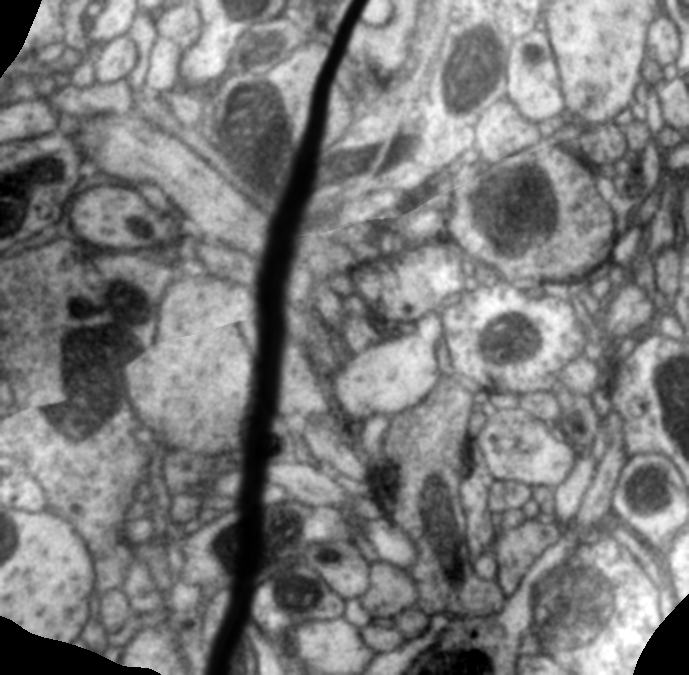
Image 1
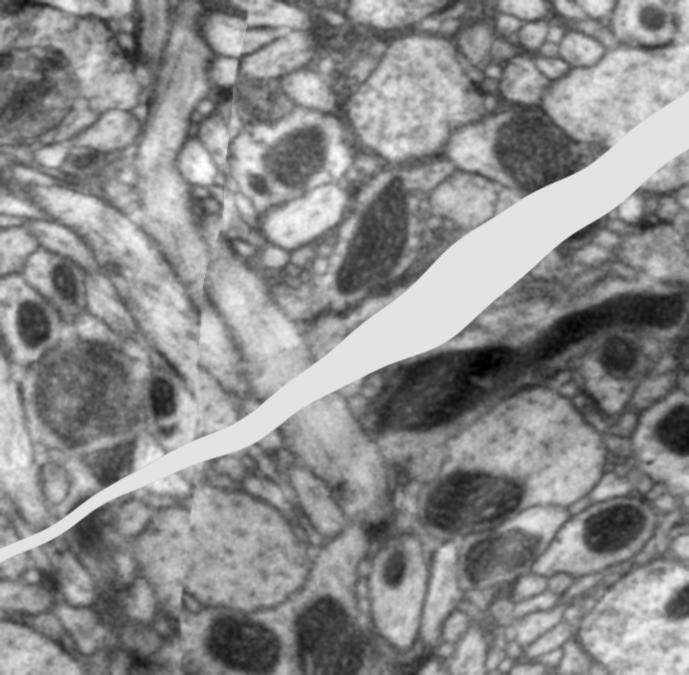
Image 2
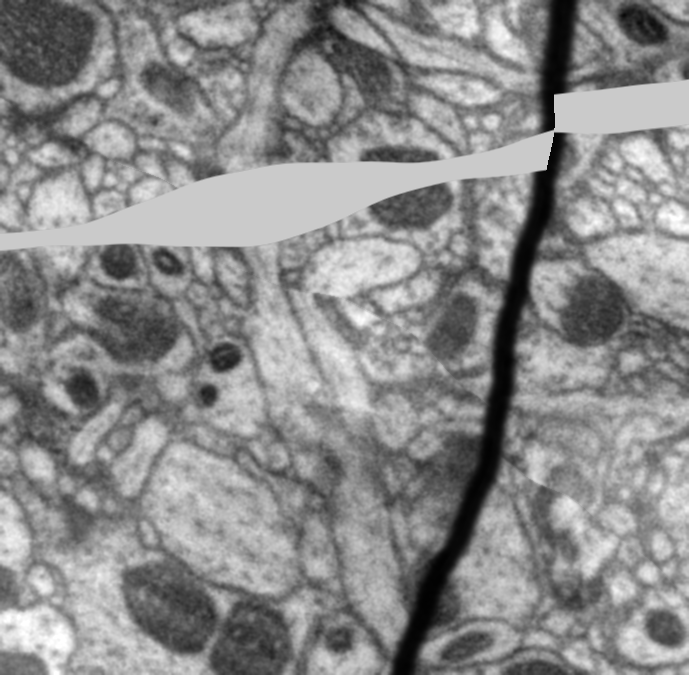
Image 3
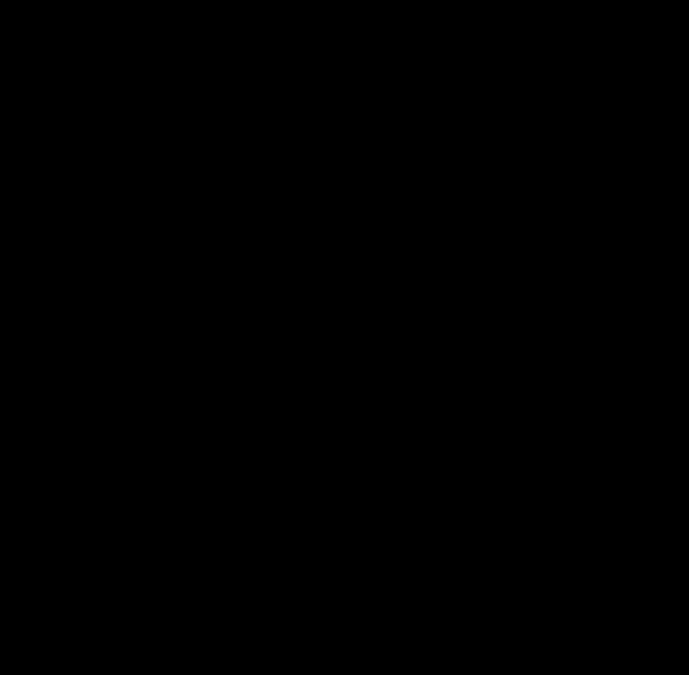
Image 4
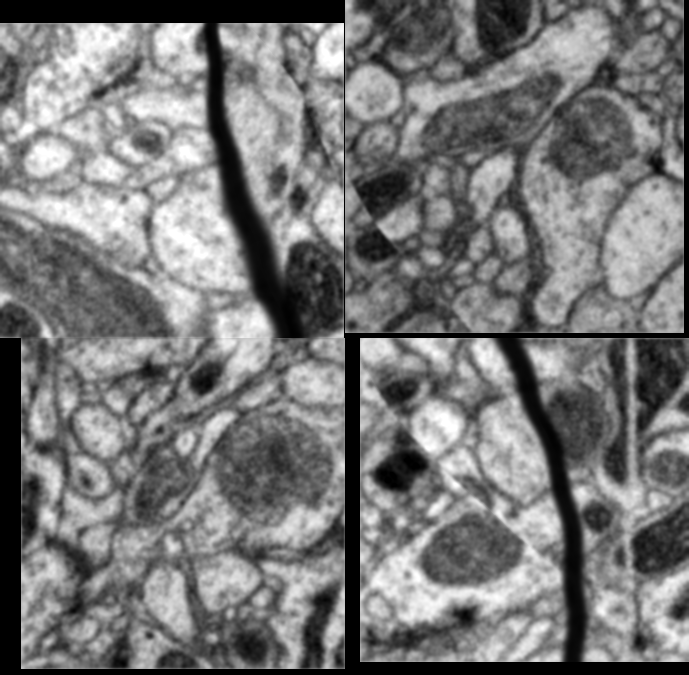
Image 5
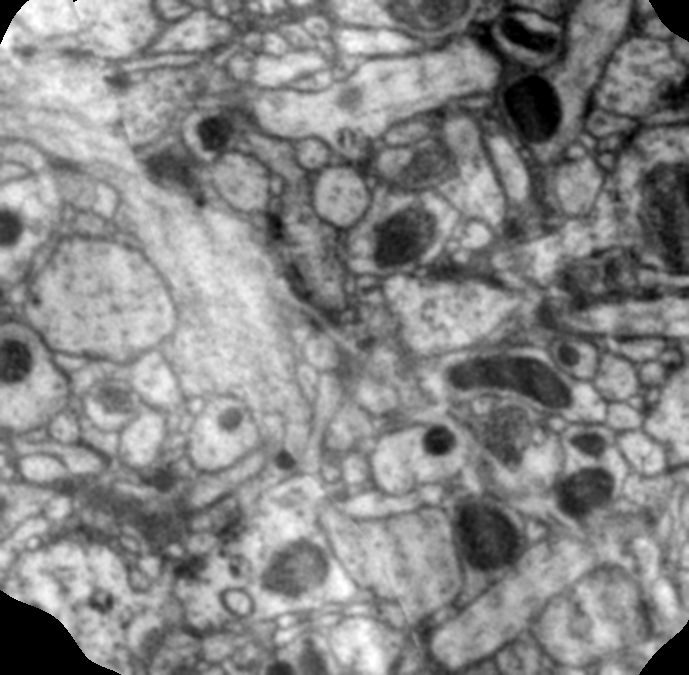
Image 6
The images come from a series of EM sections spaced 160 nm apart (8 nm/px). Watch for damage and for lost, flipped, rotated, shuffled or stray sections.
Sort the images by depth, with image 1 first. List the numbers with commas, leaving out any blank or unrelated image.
1, 3, 2, 6, 5

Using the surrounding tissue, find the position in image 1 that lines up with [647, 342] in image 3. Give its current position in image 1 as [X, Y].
[524, 1]

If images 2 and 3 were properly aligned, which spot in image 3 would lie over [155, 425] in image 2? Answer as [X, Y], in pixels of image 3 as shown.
[201, 381]

